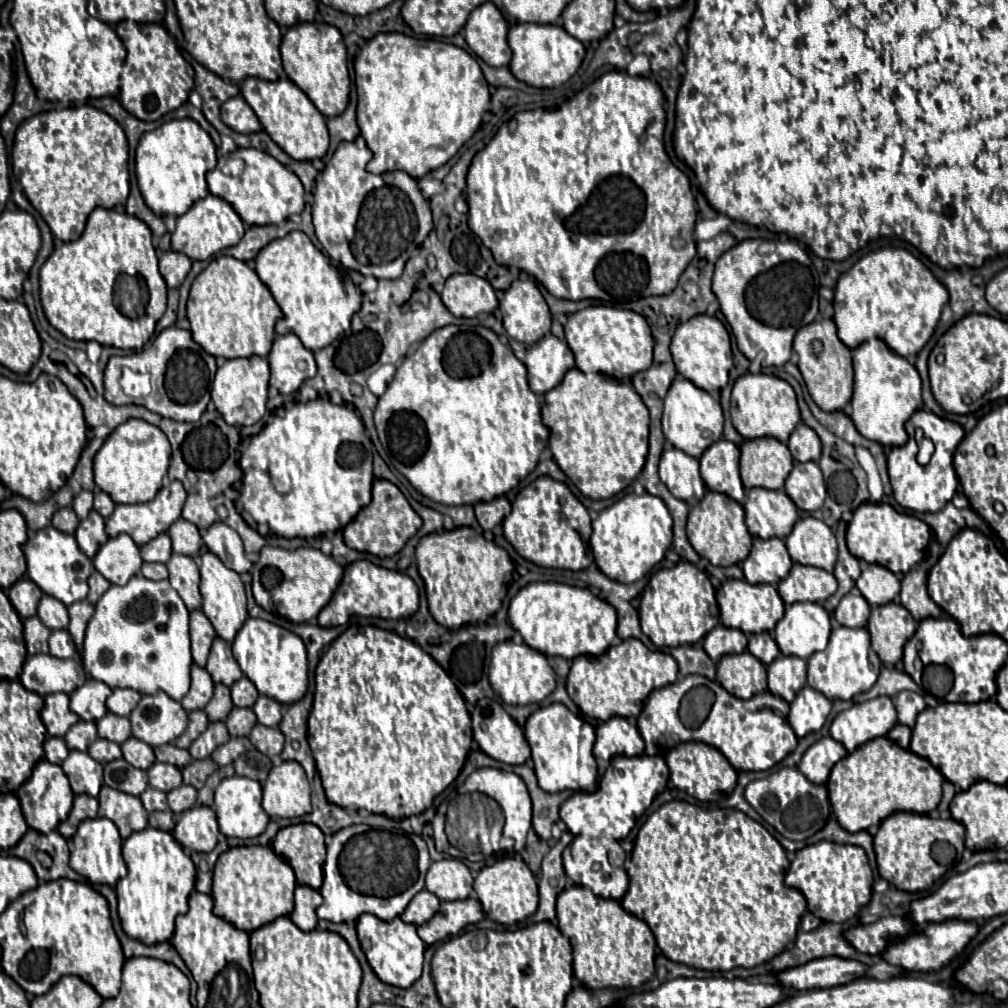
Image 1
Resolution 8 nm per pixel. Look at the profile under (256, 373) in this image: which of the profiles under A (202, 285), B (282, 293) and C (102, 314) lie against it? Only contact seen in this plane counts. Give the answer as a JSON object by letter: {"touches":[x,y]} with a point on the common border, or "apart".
{"A":{"touches":[244,357]},"B":"apart","C":"apart"}

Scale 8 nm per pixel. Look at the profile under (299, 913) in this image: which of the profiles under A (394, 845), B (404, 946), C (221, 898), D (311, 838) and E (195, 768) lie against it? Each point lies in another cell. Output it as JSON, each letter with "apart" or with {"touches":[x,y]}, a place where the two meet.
{"A":{"touches":[318,906]},"B":"apart","C":{"touches":[293,900]},"D":{"touches":[309,887]},"E":"apart"}

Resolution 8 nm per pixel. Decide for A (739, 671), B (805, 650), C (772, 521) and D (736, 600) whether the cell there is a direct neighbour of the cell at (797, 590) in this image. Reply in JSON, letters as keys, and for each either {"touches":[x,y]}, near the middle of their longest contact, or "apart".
{"A":"apart","B":{"touches":[804,601]},"C":"apart","D":{"touches":[780,596]}}

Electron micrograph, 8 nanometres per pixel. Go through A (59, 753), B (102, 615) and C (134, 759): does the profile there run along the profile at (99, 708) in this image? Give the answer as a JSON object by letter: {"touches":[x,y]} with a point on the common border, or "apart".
{"A":"apart","B":{"touches":[100,681]},"C":"apart"}

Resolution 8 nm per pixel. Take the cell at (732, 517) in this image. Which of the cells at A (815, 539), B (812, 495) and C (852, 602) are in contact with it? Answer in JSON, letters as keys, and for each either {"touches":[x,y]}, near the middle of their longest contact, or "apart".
{"A":"apart","B":"apart","C":"apart"}

